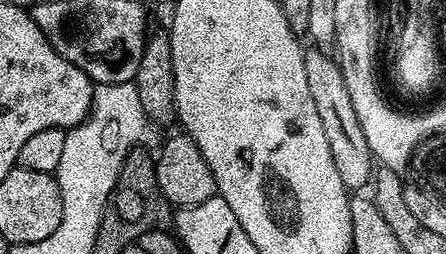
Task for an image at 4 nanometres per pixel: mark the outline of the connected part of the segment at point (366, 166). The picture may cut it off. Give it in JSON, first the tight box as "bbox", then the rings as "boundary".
{"bbox":[304,47,374,191],"boundary":[[[320,47],[309,48],[304,62],[306,83],[310,86],[310,95],[314,95],[314,107],[318,107],[318,115],[322,118],[322,127],[330,142],[330,155],[334,155],[334,167],[338,167],[338,175],[349,191],[363,190],[360,188],[373,180],[374,158],[366,143],[366,135],[362,135],[362,123],[358,123],[358,115],[354,115],[354,103],[350,103],[350,91],[346,91],[340,62],[331,52]]]}

